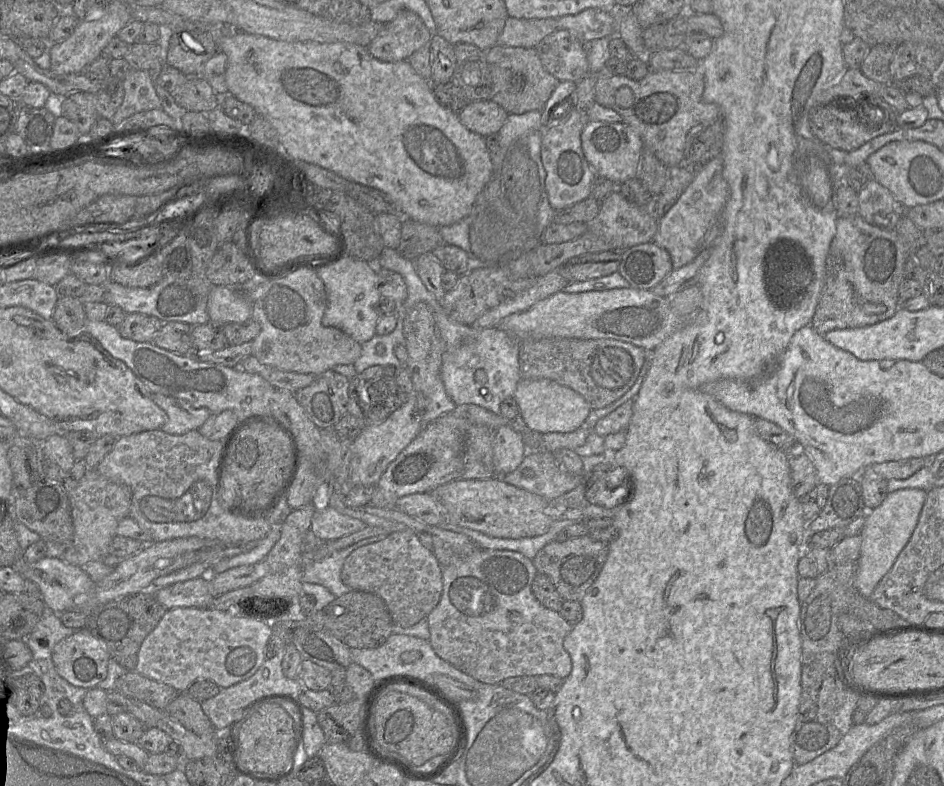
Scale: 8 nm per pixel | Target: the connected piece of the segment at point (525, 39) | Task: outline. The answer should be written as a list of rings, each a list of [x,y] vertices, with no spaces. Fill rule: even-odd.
[[[508,16],[497,45],[534,48],[544,37],[557,30],[557,19],[519,19]]]

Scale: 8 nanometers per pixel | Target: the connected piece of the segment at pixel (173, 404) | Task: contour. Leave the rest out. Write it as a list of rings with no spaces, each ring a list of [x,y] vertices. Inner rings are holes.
[[[152,393],[152,400],[167,414],[167,422],[160,430],[171,435],[198,430],[212,414],[206,408],[193,408],[185,402],[159,393]]]

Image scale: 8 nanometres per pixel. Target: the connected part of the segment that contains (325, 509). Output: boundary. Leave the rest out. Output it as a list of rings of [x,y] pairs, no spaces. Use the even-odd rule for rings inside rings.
[[[319,502],[311,521],[310,535],[321,541],[334,540],[363,530],[366,526],[363,521]]]

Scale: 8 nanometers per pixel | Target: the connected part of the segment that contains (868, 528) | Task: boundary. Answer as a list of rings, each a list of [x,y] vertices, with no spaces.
[[[918,488],[899,489],[888,493],[883,502],[873,510],[866,511],[866,520],[861,532],[861,548],[854,587],[869,598],[881,579],[890,571],[901,551],[909,542],[917,526],[927,491]]]

